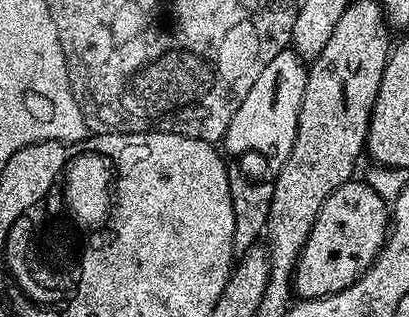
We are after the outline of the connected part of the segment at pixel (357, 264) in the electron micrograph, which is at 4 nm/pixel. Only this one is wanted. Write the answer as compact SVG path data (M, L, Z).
M363 181L343 183L318 209L318 217L292 274L293 292L300 299L321 299L354 285L379 257L389 230L390 207L385 199Z

